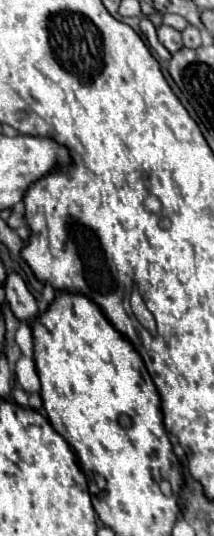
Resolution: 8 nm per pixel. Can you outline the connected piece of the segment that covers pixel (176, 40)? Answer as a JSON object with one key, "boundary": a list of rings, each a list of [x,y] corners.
{"boundary":[[[160,26],[158,28],[158,40],[160,40],[160,44],[170,52],[170,54],[174,54],[174,52],[178,52],[180,48],[182,48],[182,36],[180,36],[180,32],[178,30],[174,30],[174,28],[170,28],[170,26]]]}

